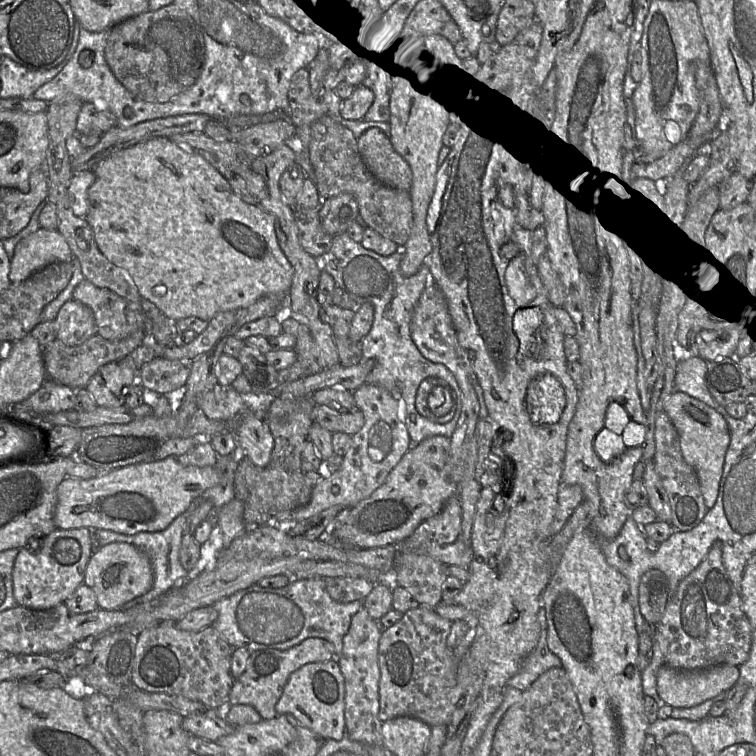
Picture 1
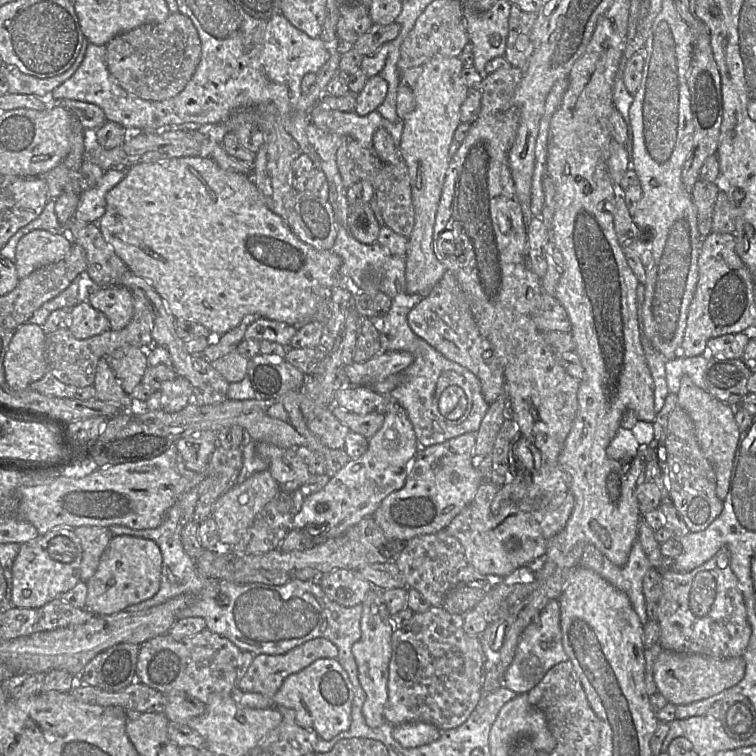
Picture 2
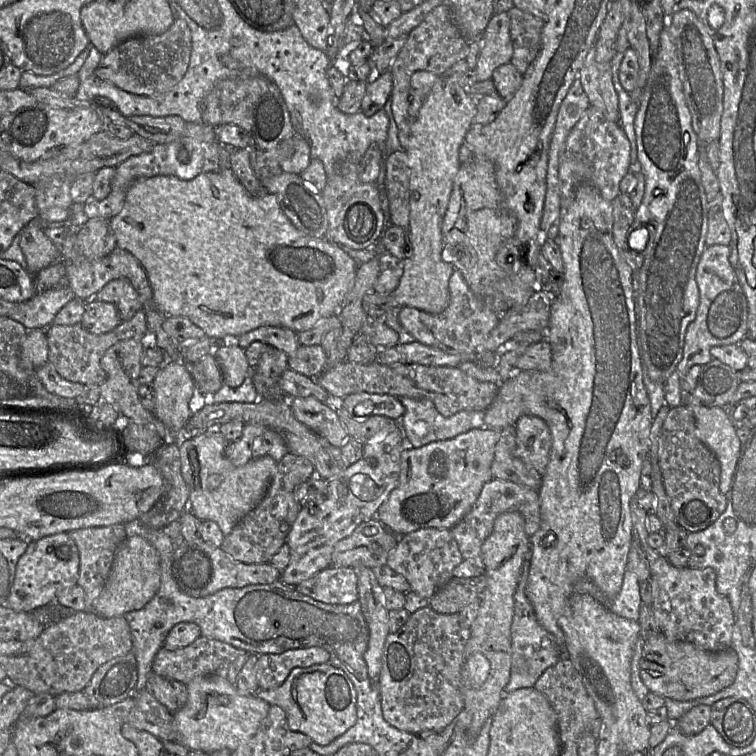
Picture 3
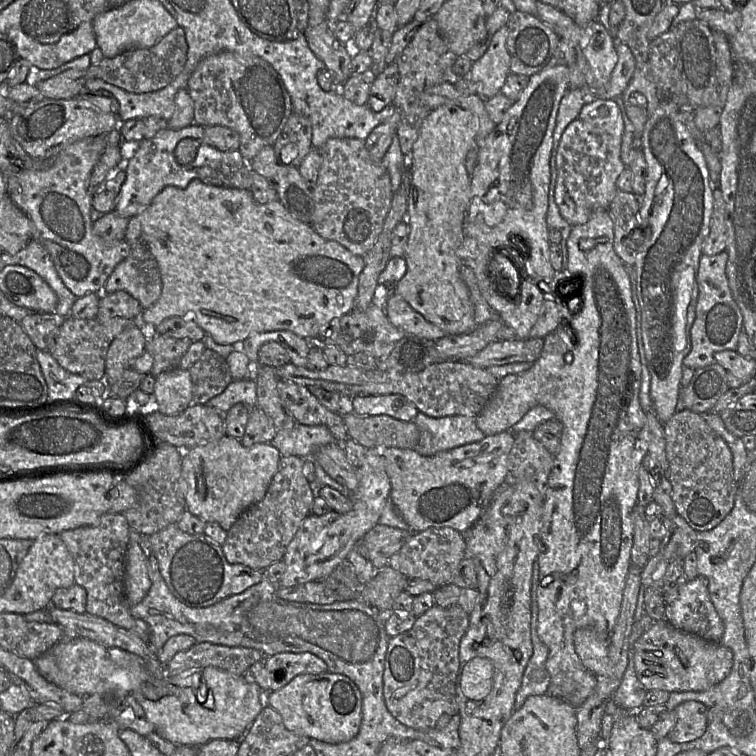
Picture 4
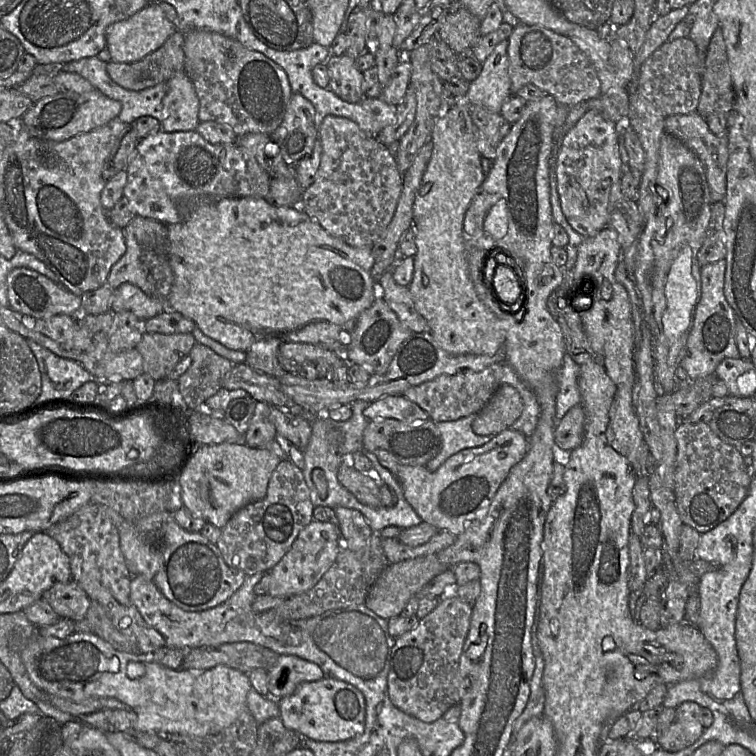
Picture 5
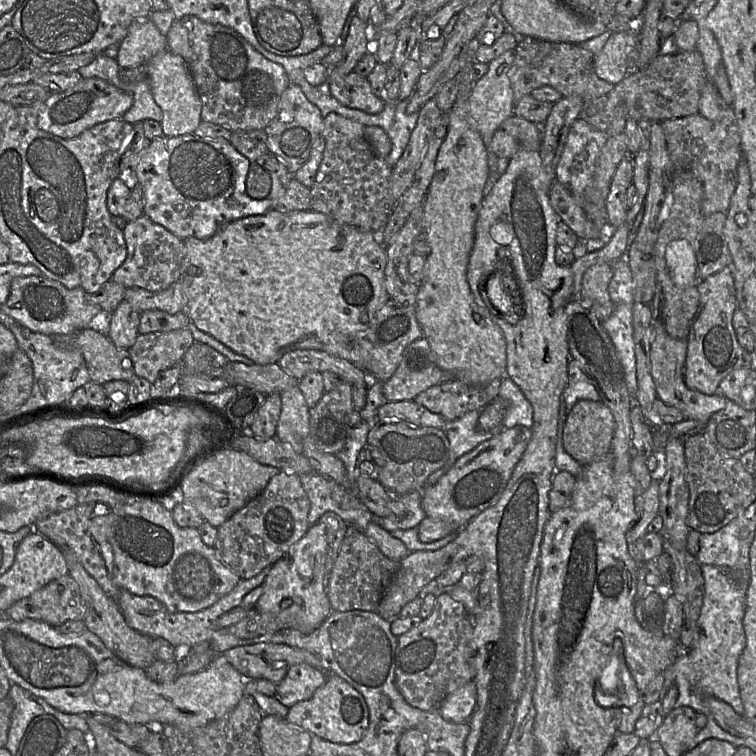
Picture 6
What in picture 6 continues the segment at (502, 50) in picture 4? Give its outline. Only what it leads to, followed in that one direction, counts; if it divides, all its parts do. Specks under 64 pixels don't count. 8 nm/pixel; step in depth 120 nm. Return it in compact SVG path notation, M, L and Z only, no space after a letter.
M506 51L488 63L487 73L474 84L469 98L469 113L473 126L477 129L487 147L500 125L513 115L514 100L509 71L515 59L514 51Z

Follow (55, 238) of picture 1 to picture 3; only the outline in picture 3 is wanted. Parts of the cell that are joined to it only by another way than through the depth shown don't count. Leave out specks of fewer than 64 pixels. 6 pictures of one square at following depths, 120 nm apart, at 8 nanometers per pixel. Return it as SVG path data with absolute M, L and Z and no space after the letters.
M46 224L26 225L21 230L20 246L27 262L27 271L32 275L61 261L58 248L44 233L45 227Z

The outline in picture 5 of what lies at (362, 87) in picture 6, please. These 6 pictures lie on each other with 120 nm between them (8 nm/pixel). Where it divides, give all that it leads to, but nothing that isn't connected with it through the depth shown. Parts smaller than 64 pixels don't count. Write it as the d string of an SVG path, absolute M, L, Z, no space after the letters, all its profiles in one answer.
M347 54L330 55L325 63L329 71L328 88L338 97L349 103L368 98L362 90L363 73L356 68L355 59Z

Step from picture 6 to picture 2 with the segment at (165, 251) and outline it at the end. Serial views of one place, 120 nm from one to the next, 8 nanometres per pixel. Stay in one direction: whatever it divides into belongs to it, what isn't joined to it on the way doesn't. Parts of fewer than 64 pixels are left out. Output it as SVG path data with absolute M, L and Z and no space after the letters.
M125 286L94 287L88 302L107 317L110 330L122 330L133 317L133 294Z

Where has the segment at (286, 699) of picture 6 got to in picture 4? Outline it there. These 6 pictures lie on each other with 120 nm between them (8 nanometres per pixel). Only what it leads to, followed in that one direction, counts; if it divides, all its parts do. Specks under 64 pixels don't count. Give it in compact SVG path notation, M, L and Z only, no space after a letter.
M309 652L279 653L265 657L263 663L269 678L270 692L286 686L297 675L321 674L327 671L326 663Z

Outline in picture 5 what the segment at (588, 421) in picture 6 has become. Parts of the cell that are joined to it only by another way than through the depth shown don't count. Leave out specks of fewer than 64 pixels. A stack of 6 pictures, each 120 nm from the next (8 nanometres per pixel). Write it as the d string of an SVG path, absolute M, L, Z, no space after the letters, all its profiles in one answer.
M581 404L571 407L554 430L554 442L561 450L572 451L579 447L584 439L585 411Z

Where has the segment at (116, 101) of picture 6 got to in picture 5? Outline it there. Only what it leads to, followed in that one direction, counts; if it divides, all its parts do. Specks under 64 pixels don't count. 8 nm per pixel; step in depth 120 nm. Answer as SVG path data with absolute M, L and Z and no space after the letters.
M97 89L87 93L62 92L35 102L19 121L32 136L60 142L107 124L118 117L121 109L122 104L119 101L109 98Z

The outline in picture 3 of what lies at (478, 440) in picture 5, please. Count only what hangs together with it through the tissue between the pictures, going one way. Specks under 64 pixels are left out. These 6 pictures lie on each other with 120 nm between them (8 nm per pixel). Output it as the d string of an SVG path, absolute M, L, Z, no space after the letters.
M397 398L405 407L405 412L398 422L403 430L406 445L414 448L485 427L484 411L463 410L444 417L428 399Z

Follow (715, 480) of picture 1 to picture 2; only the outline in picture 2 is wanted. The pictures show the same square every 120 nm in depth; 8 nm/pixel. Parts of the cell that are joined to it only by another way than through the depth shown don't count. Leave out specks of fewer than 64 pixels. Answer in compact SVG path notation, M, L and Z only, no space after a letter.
M686 375L680 380L680 389L676 396L678 407L684 410L693 421L699 447L716 475L716 494L724 501L728 493L734 455L740 436L734 419L734 407L721 403L705 390L698 388Z

